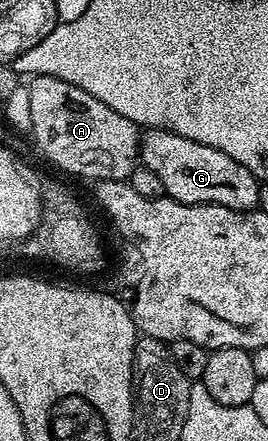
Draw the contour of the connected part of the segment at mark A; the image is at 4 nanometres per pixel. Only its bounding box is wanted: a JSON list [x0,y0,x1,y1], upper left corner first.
[29,76,140,181]

